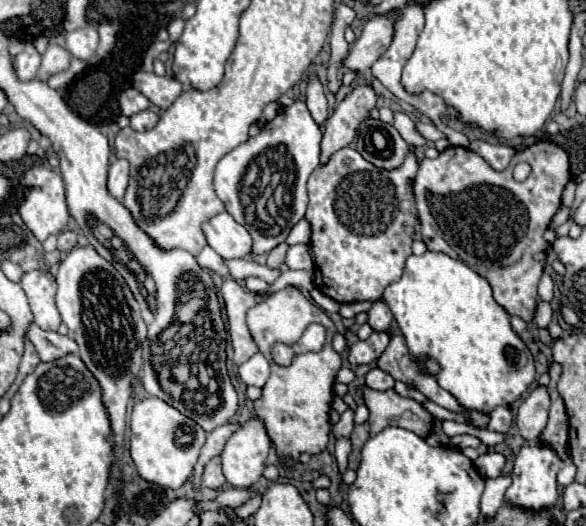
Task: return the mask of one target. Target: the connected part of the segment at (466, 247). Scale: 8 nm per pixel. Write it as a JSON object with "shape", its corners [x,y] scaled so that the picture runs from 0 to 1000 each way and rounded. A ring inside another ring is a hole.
{"shape":[[[923,266],[892,281],[858,327],[845,327],[807,285],[770,278],[742,304],[722,300],[705,342],[718,452],[729,464],[729,475],[761,481],[828,525],[828,510],[875,502],[875,494],[886,494],[896,483],[896,471],[910,471],[910,483],[930,471],[927,441],[957,395],[957,369],[968,346],[971,297],[944,270]],[[882,308],[903,308],[910,319],[896,346],[879,346],[872,335],[872,319]],[[910,422],[923,426],[923,449],[903,449],[903,426]]]}

